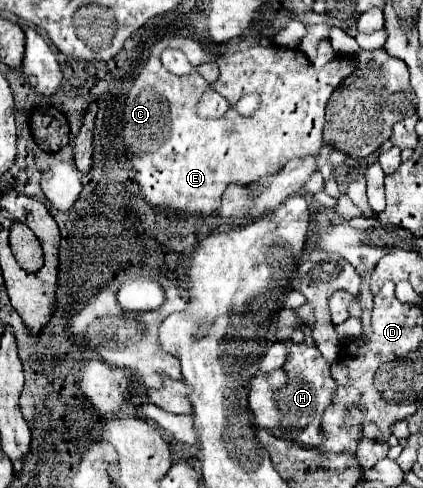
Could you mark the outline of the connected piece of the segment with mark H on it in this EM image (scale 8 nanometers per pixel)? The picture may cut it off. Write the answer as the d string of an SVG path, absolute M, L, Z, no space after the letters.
M290 343L286 363L270 373L258 373L250 381L248 405L254 413L256 425L268 429L274 437L286 437L304 447L320 443L320 417L334 399L336 383L330 377L330 365L324 363L316 345Z

